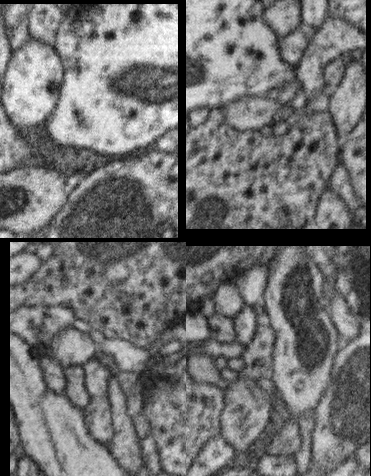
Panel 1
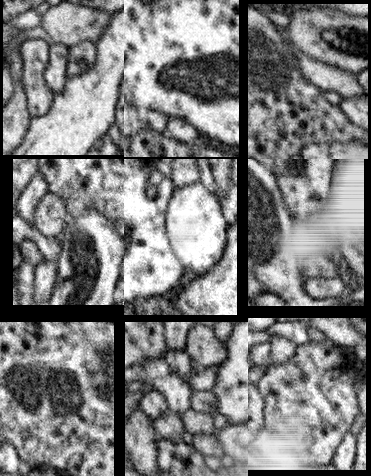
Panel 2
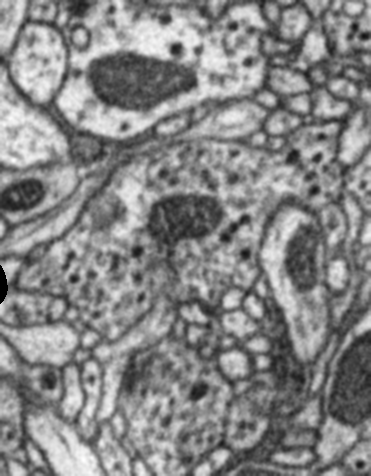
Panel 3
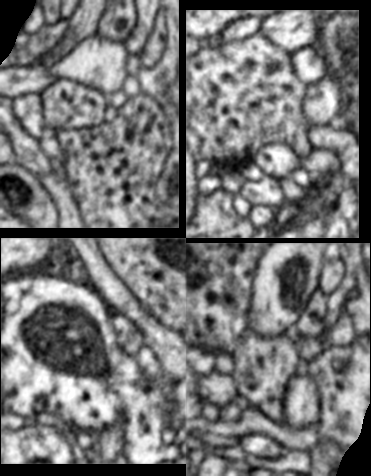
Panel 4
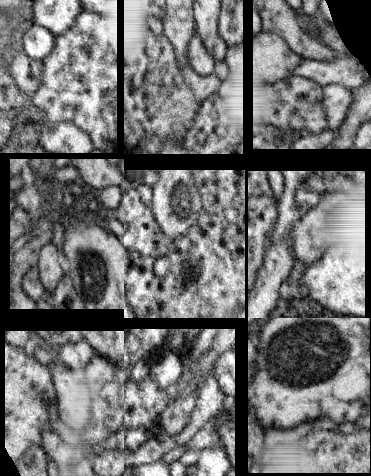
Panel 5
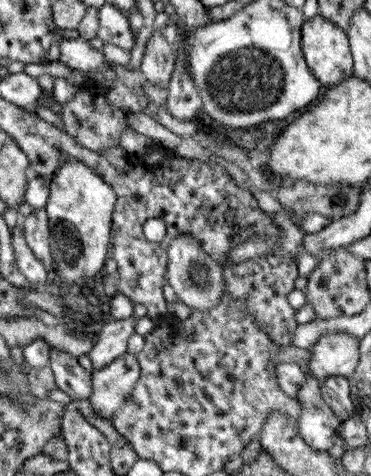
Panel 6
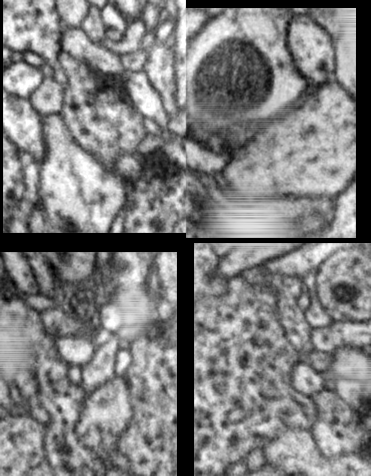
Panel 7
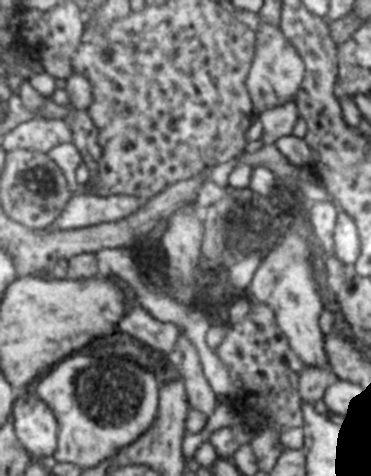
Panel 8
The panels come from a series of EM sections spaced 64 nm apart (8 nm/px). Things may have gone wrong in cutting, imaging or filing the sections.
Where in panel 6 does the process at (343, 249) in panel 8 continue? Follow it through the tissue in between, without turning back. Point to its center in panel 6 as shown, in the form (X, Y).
(33, 269)

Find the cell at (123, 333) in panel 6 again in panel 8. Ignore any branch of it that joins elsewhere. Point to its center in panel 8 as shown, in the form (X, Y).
(279, 121)

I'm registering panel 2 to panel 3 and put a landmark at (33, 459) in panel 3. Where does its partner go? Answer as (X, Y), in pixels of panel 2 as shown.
(102, 146)

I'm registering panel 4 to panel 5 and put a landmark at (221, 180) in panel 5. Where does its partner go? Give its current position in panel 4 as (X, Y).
(135, 169)

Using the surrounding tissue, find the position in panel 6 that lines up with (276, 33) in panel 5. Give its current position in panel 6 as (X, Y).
(356, 367)

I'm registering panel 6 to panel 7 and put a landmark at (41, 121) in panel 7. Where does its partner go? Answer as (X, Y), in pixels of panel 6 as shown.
(43, 130)

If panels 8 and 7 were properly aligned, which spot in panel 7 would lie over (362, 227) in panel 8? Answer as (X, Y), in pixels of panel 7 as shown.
(7, 275)

